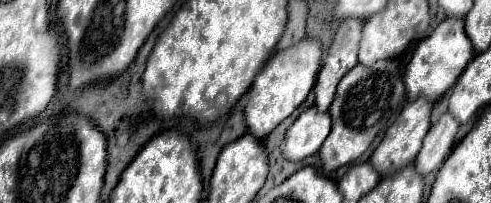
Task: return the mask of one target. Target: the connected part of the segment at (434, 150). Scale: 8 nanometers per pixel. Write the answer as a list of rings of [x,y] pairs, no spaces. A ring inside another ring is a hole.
[[[443,113],[439,121],[431,125],[429,133],[423,139],[423,147],[415,159],[415,169],[419,175],[437,171],[443,165],[443,161],[453,151],[457,131],[459,131],[459,123],[449,113]]]

